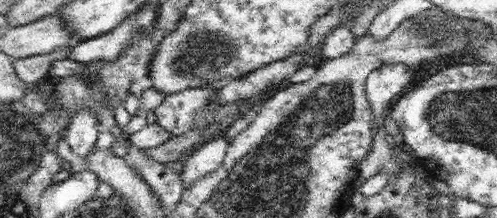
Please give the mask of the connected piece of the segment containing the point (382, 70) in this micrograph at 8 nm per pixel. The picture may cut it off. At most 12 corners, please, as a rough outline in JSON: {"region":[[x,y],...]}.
{"region":[[384,64],[367,77],[377,121],[392,99],[412,85],[414,67]]}

